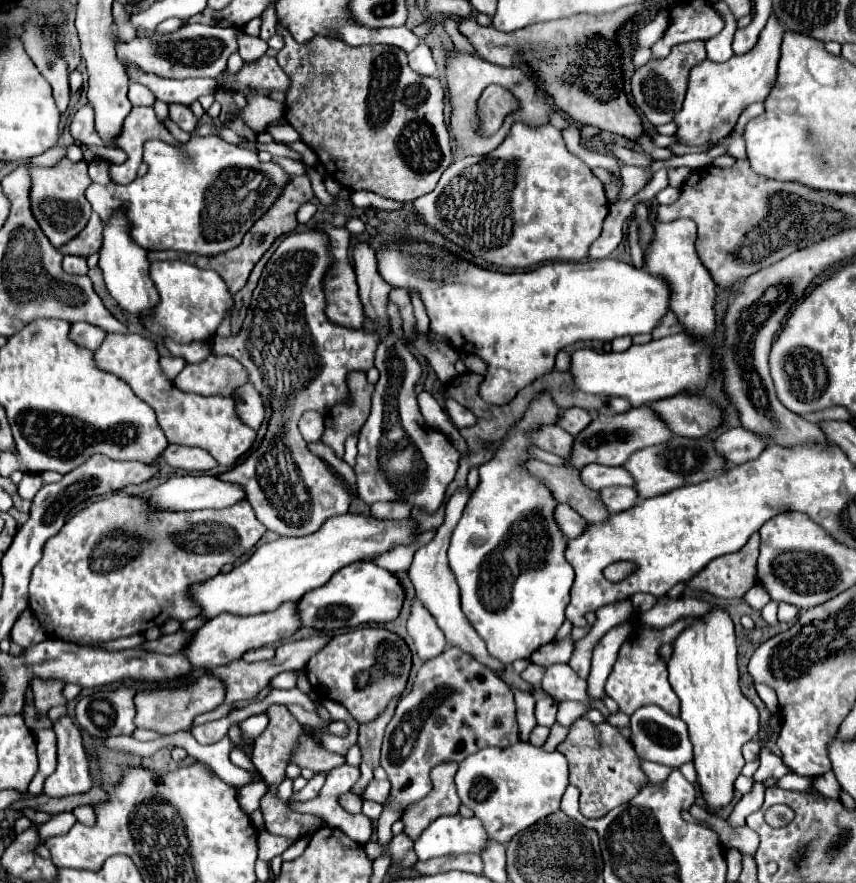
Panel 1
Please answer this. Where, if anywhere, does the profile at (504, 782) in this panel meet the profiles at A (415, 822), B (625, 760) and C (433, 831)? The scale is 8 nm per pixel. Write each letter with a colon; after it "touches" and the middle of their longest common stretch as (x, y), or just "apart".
A: touches (455, 785)
B: touches (567, 764)
C: touches (482, 824)

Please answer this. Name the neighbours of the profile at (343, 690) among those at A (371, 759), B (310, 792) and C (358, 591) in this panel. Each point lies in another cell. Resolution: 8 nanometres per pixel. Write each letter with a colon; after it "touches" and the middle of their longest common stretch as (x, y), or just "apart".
A: touches (382, 710)
B: apart
C: touches (359, 626)

